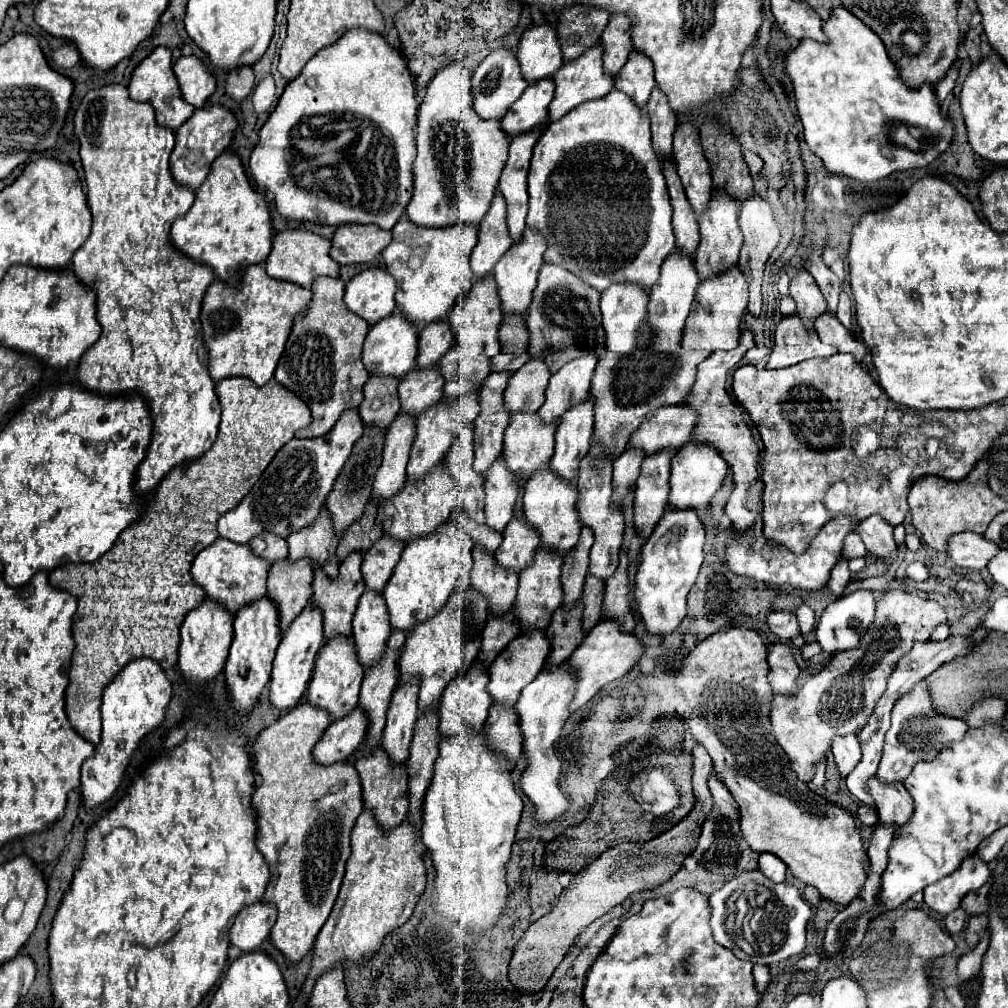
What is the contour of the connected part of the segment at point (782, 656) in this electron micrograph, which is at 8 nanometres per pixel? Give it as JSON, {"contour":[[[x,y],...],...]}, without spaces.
{"contour":[[[785,643],[769,645],[767,649],[769,659],[769,683],[773,687],[775,695],[793,695],[795,693],[795,681],[799,677],[799,665],[793,659],[791,647]]]}

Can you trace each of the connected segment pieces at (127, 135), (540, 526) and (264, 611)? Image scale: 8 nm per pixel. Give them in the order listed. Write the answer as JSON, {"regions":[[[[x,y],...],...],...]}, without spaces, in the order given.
{"regions":[[[[107,85],[107,87],[101,87],[101,89],[95,89],[95,91],[89,91],[79,109],[75,111],[75,135],[79,137],[81,141],[81,161],[83,161],[83,169],[85,169],[85,183],[87,183],[87,203],[89,203],[89,209],[91,209],[91,215],[93,215],[93,227],[91,227],[91,233],[85,241],[85,245],[81,245],[81,249],[77,249],[77,253],[73,255],[71,259],[71,267],[73,271],[77,273],[77,277],[81,277],[83,283],[93,283],[95,291],[97,291],[97,321],[101,325],[101,337],[97,339],[97,343],[93,343],[93,347],[87,349],[87,353],[81,357],[79,361],[79,373],[77,373],[77,379],[83,387],[87,387],[89,391],[97,391],[97,393],[103,393],[103,395],[121,395],[121,393],[141,393],[143,397],[147,397],[147,403],[149,403],[149,411],[151,411],[151,419],[153,419],[153,439],[149,443],[149,451],[147,451],[147,457],[143,459],[143,463],[139,465],[137,469],[137,485],[135,489],[139,493],[147,493],[151,491],[177,463],[183,463],[187,459],[197,459],[201,457],[215,441],[217,437],[217,429],[219,429],[219,415],[221,415],[221,409],[219,409],[219,399],[215,395],[215,383],[213,379],[209,377],[207,373],[207,349],[203,345],[203,339],[201,339],[201,321],[199,321],[199,313],[201,313],[201,301],[203,301],[203,295],[207,291],[207,287],[211,285],[211,281],[215,279],[215,273],[213,269],[209,269],[209,265],[201,265],[189,257],[185,257],[183,253],[179,253],[173,243],[169,241],[169,231],[171,231],[171,225],[177,217],[185,215],[189,211],[189,207],[193,205],[193,199],[195,199],[195,193],[193,189],[189,189],[187,185],[179,185],[173,175],[171,175],[171,169],[169,169],[169,155],[173,151],[173,145],[175,145],[175,133],[173,129],[165,129],[161,125],[157,125],[155,121],[155,111],[153,107],[149,107],[149,103],[139,103],[139,101],[133,101],[129,97],[129,91],[127,87],[123,85]]],[[[549,465],[545,469],[537,469],[525,485],[523,503],[525,517],[537,529],[543,545],[549,545],[565,555],[577,543],[581,521],[577,521],[577,487],[573,481],[559,481],[559,477],[553,477]]],[[[265,595],[257,601],[251,601],[249,605],[241,607],[235,615],[235,635],[229,651],[229,659],[225,665],[225,677],[227,677],[227,689],[229,699],[233,703],[233,709],[241,713],[251,713],[253,705],[261,697],[261,689],[271,677],[271,663],[275,659],[275,649],[281,641],[283,633],[279,627],[279,609],[277,605]]]]}

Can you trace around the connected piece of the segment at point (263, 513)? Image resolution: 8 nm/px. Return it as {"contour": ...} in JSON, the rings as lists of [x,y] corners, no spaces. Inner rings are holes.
{"contour":[[[359,409],[345,411],[333,429],[317,439],[291,439],[263,471],[261,479],[243,497],[243,501],[219,519],[219,535],[235,543],[249,543],[261,531],[273,531],[279,537],[311,525],[325,497],[329,495],[341,467],[349,459],[353,443],[363,435]]]}

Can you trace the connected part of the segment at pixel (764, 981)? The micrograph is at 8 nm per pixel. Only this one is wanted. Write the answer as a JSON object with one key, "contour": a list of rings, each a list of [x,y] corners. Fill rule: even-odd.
{"contour":[[[753,965],[753,977],[755,977],[755,983],[757,983],[759,995],[763,995],[767,985],[769,985],[769,979],[771,979],[769,967],[767,965]]]}

